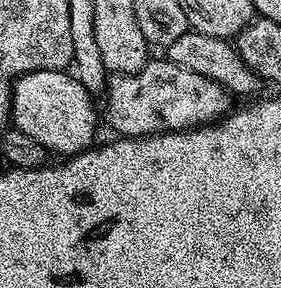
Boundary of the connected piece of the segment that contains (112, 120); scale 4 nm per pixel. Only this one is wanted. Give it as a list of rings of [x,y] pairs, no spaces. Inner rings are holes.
[[[149,60],[135,74],[111,74],[101,98],[101,114],[125,138],[142,138],[148,134],[166,134],[169,130],[194,130],[219,121],[232,109],[232,95],[221,84],[197,76],[181,64],[166,60]]]

